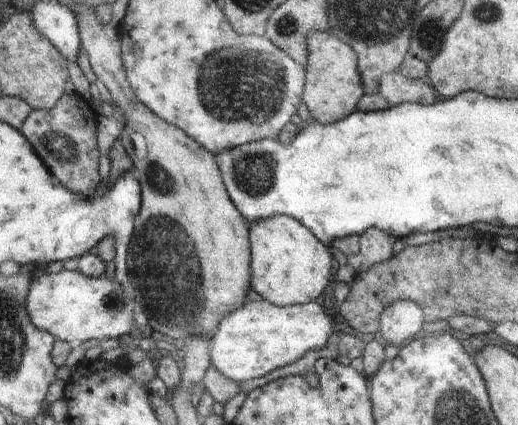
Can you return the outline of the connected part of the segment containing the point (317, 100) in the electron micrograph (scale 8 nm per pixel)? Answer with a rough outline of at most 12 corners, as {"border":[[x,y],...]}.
{"border":[[329,32],[311,34],[303,103],[332,124],[366,93],[358,55]]}

